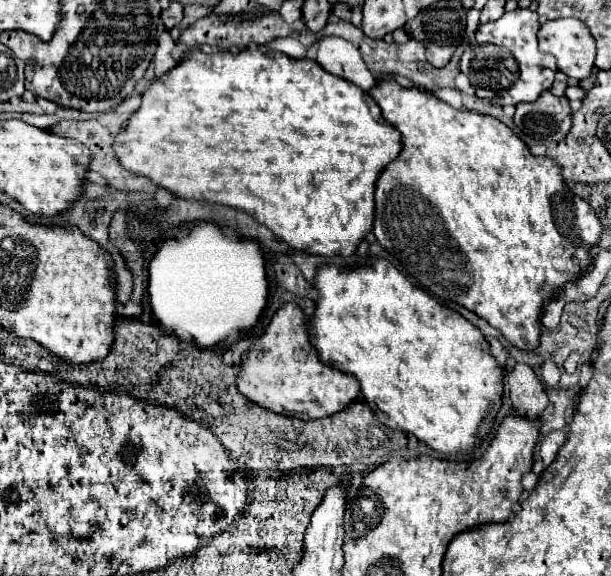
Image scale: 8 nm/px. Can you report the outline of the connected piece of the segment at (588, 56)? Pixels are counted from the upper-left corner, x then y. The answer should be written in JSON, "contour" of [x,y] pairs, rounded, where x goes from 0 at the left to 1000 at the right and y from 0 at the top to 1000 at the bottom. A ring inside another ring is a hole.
{"contour":[[[912,33],[895,36],[882,50],[882,85],[889,92],[899,92],[912,102],[912,120],[925,127],[928,134],[938,134],[944,141],[964,134],[974,116],[974,71],[964,57],[964,50],[948,33]]]}

